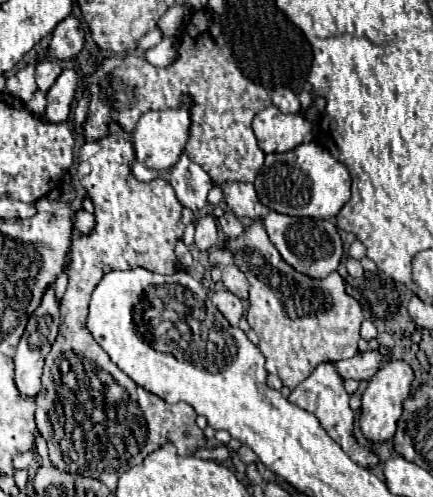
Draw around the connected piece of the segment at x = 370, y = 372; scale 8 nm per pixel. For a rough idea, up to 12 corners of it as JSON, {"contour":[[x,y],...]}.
{"contour":[[367,350],[335,362],[343,380],[371,380],[381,354]]}

